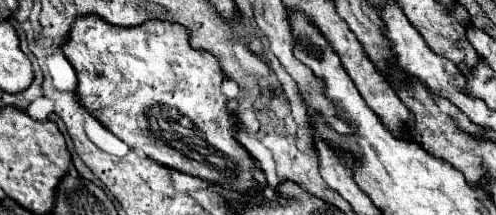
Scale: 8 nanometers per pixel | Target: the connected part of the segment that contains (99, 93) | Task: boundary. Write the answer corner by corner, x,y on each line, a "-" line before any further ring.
78,16
72,26
70,38
62,44
62,52
76,70
80,104
104,124
116,138
130,148
142,150
152,160
176,168
180,172
210,180
214,184
230,184
240,194
256,184
252,176
254,160
236,142
230,126
228,98
220,92
224,74
218,60
202,50
194,50
188,40
188,30
180,24
162,20
146,20
140,26
114,26
106,24
100,16

